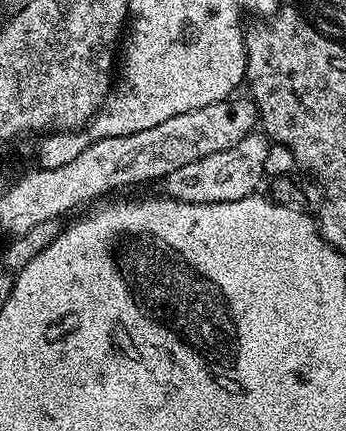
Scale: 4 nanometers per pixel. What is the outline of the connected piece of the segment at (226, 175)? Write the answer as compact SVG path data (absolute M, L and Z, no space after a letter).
M254 131L247 134L235 147L227 147L227 151L219 151L215 155L207 155L187 167L180 167L163 180L164 192L177 201L192 205L207 203L231 203L244 197L252 197L258 192L261 181L266 180L265 164L270 140L264 132Z

